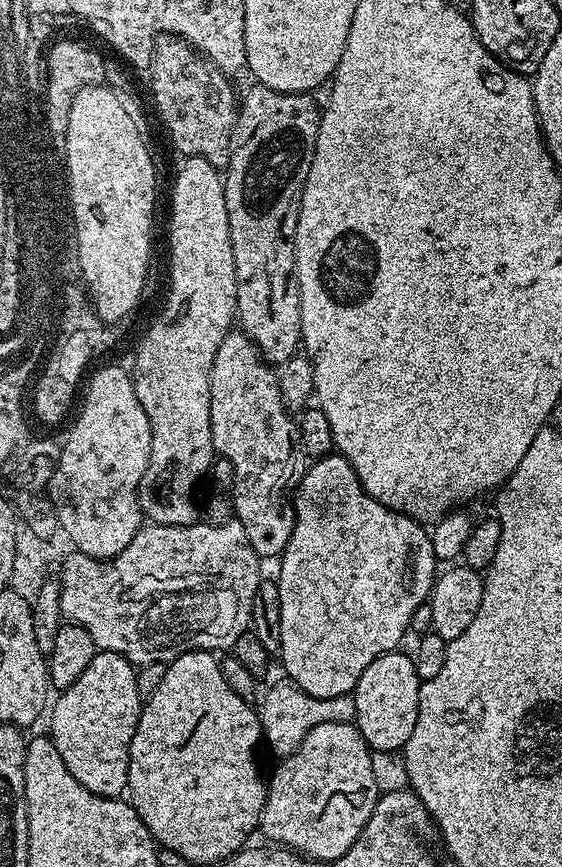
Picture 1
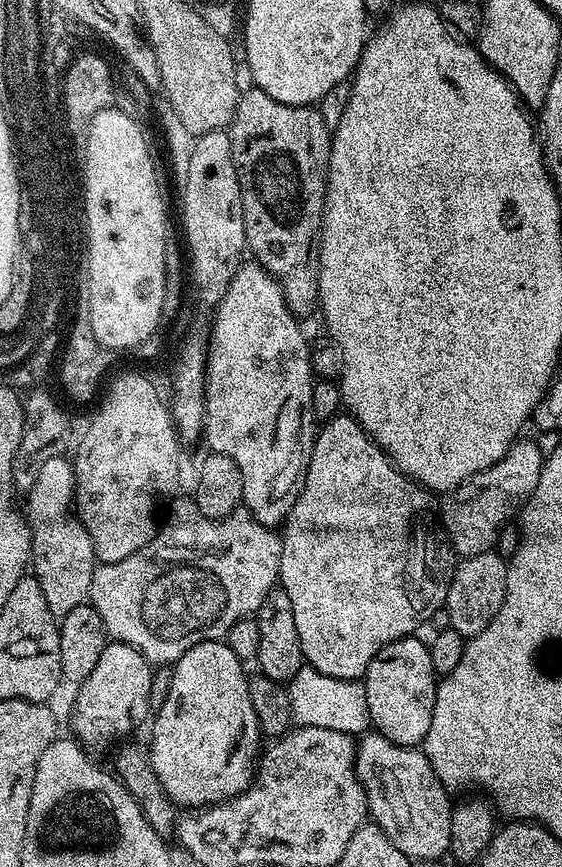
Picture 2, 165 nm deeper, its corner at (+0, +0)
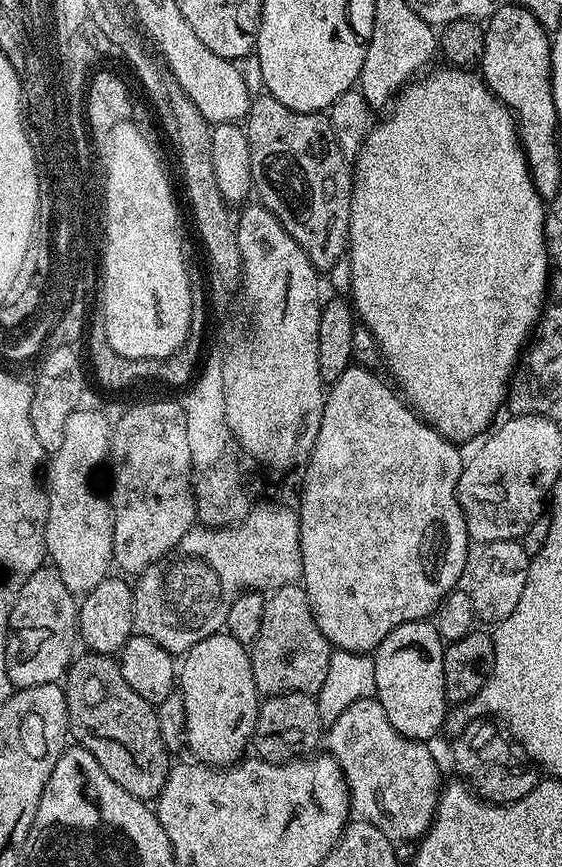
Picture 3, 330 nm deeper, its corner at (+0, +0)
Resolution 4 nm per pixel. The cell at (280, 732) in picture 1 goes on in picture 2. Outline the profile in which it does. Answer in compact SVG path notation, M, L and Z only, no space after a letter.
M301 670L298 674L294 674L292 680L287 681L286 687L292 707L292 718L297 725L322 726L322 730L338 730L353 738L369 731L370 721L368 719L368 707L366 706L366 686L360 680L330 678L321 672Z

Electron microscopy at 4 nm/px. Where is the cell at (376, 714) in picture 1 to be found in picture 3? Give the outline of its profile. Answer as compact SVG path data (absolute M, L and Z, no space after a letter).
M431 619L402 622L374 650L374 696L380 701L390 725L408 739L427 742L437 737L445 717L445 641Z

